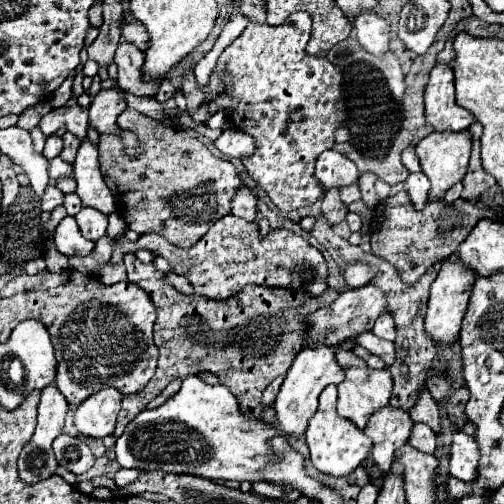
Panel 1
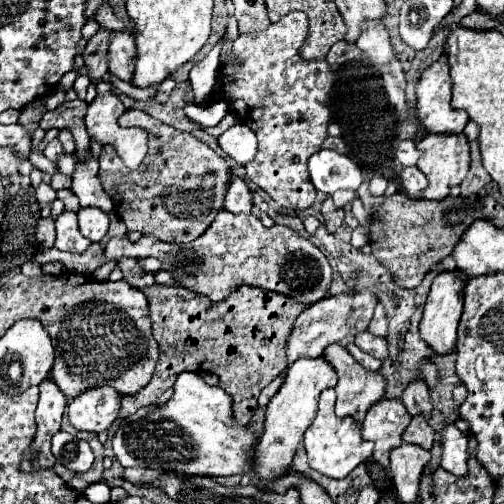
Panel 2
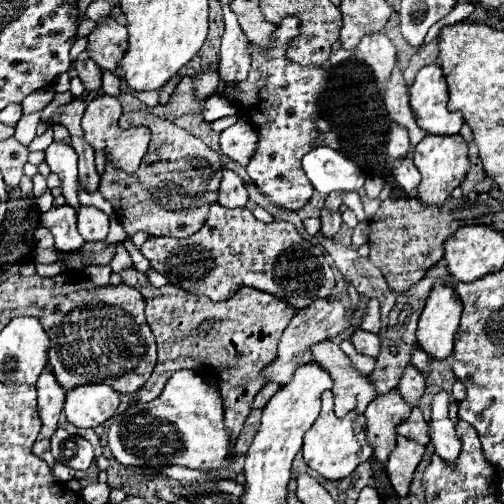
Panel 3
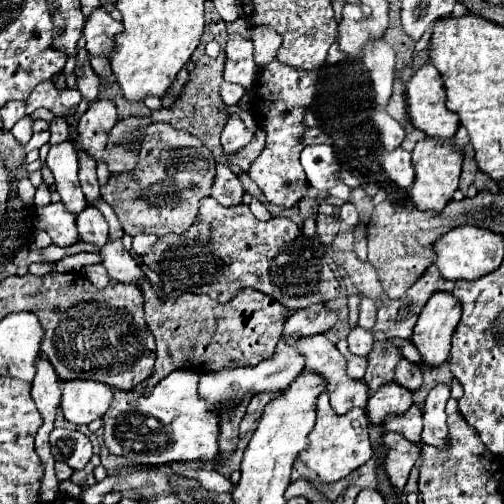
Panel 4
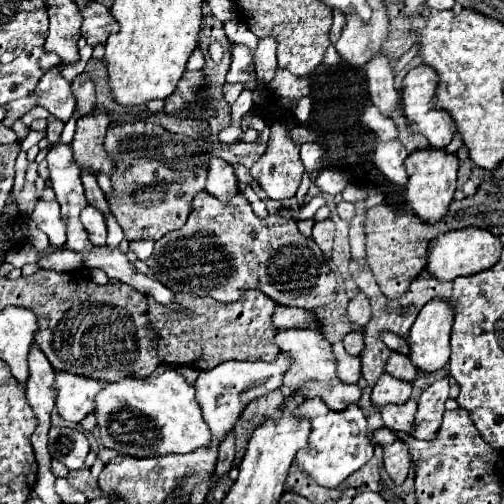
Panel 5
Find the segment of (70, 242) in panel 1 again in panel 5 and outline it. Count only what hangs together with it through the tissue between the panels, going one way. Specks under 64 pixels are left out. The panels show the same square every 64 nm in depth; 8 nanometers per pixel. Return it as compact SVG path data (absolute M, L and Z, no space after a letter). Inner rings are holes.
M38 200L32 212L32 220L50 238L50 244L64 246L66 232L64 232L64 222L60 220L60 206L56 202Z

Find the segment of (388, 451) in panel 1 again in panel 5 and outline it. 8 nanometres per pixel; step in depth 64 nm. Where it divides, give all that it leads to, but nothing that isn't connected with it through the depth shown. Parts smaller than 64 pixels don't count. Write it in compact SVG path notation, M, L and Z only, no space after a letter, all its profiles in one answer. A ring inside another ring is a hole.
M384 372L380 376L380 380L376 382L376 386L372 388L372 402L378 406L384 404L402 404L410 398L412 392L412 384L400 378L390 376L388 372Z

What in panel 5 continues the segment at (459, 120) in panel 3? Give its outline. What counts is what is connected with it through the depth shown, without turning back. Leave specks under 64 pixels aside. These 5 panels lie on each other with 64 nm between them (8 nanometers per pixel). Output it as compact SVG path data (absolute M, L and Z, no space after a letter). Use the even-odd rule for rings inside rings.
M418 66L418 68L410 70L402 80L402 90L400 90L402 110L404 110L408 126L414 132L422 134L430 142L432 148L446 148L454 136L454 124L446 112L434 110L434 106L432 106L434 90L436 90L436 72L432 72L432 68Z

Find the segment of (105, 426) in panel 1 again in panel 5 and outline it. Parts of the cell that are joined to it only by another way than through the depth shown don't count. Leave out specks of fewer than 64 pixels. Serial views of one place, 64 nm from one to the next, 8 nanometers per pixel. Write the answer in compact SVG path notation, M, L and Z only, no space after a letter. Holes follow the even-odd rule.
M56 372L54 374L54 390L56 390L56 410L58 414L78 424L86 414L94 410L94 396L100 392L104 382L70 374L70 372Z

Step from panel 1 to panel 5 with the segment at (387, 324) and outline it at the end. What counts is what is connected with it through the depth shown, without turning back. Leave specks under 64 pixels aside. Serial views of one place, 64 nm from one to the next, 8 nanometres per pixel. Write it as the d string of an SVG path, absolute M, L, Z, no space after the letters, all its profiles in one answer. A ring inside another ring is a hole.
M358 292L350 302L348 302L348 308L346 308L346 316L352 324L358 324L358 326L364 326L368 320L370 320L370 304L368 304L368 298Z

